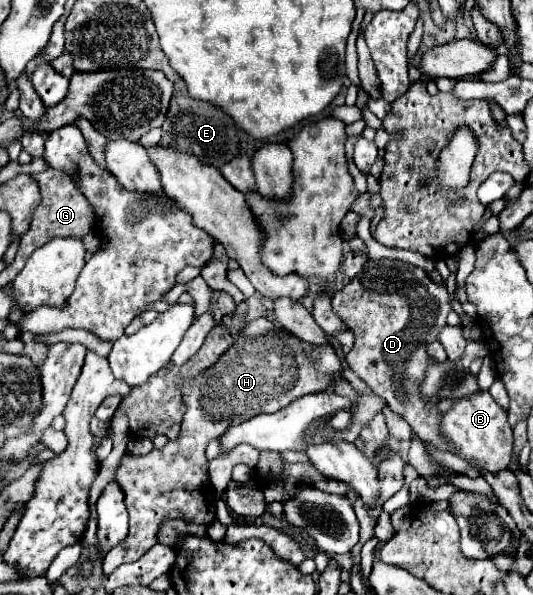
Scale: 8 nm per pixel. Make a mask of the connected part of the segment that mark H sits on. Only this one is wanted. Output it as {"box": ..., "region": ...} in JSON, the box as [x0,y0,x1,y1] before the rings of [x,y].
{"box":[103,317,343,575],"region":[[[267,317],[249,321],[241,329],[241,337],[235,339],[213,367],[201,371],[197,377],[181,381],[181,395],[187,411],[179,437],[147,455],[123,455],[115,471],[115,481],[125,493],[129,537],[105,555],[103,573],[109,575],[123,563],[139,561],[141,555],[159,543],[157,533],[167,517],[211,525],[215,521],[217,497],[207,477],[207,443],[257,413],[275,413],[303,395],[329,389],[337,375],[343,375],[343,365],[331,343],[327,343],[323,351],[323,347],[301,341]]]}

